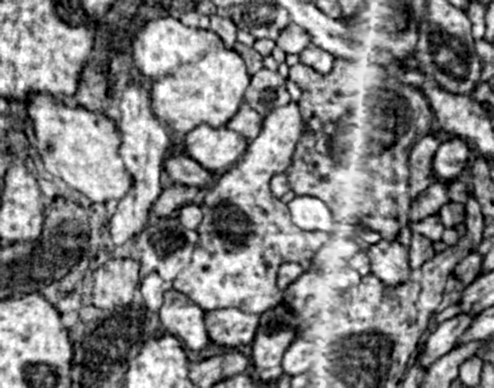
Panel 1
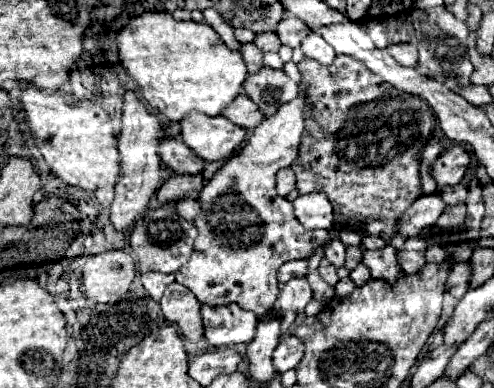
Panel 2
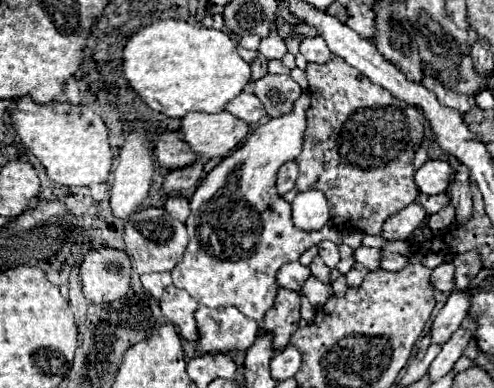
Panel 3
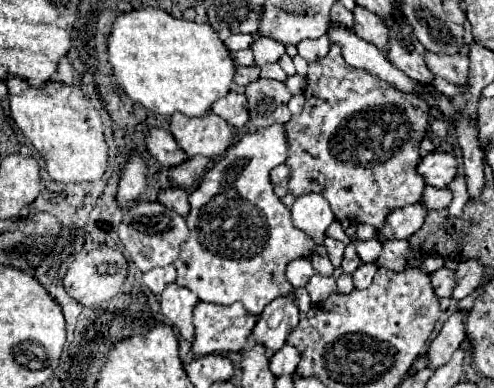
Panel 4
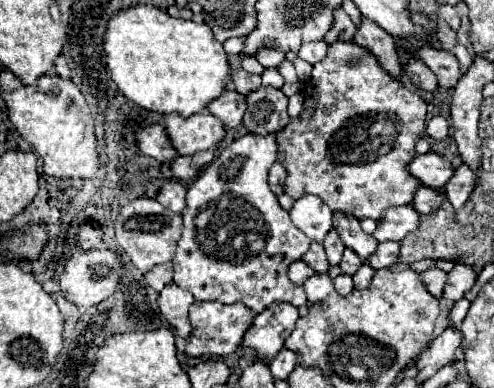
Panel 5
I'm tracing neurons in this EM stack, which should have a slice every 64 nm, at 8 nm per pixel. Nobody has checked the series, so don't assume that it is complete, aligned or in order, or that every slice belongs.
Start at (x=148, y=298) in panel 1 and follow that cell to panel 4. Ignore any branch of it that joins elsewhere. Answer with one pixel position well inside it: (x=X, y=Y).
(x=156, y=280)

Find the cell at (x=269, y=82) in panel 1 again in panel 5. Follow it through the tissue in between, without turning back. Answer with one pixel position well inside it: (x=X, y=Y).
(x=267, y=113)

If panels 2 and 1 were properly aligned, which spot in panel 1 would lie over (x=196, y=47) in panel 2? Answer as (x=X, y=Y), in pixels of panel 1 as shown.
(x=200, y=53)

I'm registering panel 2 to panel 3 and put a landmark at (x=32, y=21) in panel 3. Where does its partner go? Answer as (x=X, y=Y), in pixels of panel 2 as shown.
(x=28, y=1)

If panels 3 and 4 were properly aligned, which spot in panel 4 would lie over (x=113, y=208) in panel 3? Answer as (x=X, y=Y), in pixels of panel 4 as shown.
(x=114, y=209)

